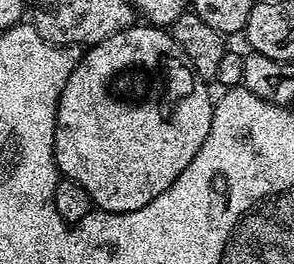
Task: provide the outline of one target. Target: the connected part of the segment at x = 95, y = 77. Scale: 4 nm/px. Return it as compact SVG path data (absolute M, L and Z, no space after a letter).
M135 23L130 28L104 39L99 45L91 45L83 52L78 66L68 75L68 83L64 83L64 91L58 100L56 119L54 120L54 158L58 164L58 172L67 181L80 183L84 191L88 191L91 202L103 213L127 213L128 211L140 211L156 199L164 191L176 183L176 175L192 163L196 151L204 139L208 139L208 127L212 127L212 115L214 114L214 101L206 90L207 82L194 72L190 62L186 60L186 53L170 36L165 28L149 23Z

